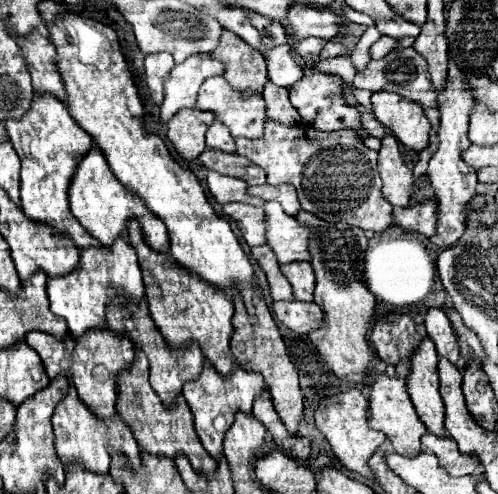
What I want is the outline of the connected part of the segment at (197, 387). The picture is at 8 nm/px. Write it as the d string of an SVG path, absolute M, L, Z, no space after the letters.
M204 360L204 372L200 374L200 380L192 382L192 384L184 384L184 398L194 414L194 424L196 424L196 432L202 440L202 446L210 452L212 458L218 460L218 454L222 452L222 440L226 430L232 426L234 422L234 414L236 412L252 412L252 402L254 398L264 390L264 378L260 376L260 372L244 372L240 368L240 364L234 364L232 372L222 378L216 368L212 368L212 364L208 364L208 360Z

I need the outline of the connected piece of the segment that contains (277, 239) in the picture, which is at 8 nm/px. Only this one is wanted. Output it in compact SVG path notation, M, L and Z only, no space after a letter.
M266 202L266 230L268 230L268 246L278 256L280 264L310 260L308 252L308 228L300 226L296 218L288 216L280 204Z

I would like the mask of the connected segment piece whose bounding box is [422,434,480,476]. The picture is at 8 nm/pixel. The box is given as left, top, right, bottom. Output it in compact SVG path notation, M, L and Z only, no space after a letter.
M426 434L422 438L422 448L432 452L452 476L476 474L480 470L480 460L472 454L460 454L460 450L456 448L456 442L450 436Z

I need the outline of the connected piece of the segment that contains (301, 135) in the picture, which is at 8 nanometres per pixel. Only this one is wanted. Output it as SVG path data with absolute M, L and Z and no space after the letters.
M266 120L264 136L260 140L248 140L248 138L236 138L236 152L240 156L246 156L248 160L256 162L268 176L268 184L284 184L290 182L296 186L298 200L302 204L302 210L308 210L314 216L320 216L328 222L344 222L348 226L356 226L370 232L384 232L392 226L392 210L390 204L380 196L382 180L378 176L376 158L378 152L366 148L352 130L340 130L340 132L314 132L308 126L284 126L274 120Z

